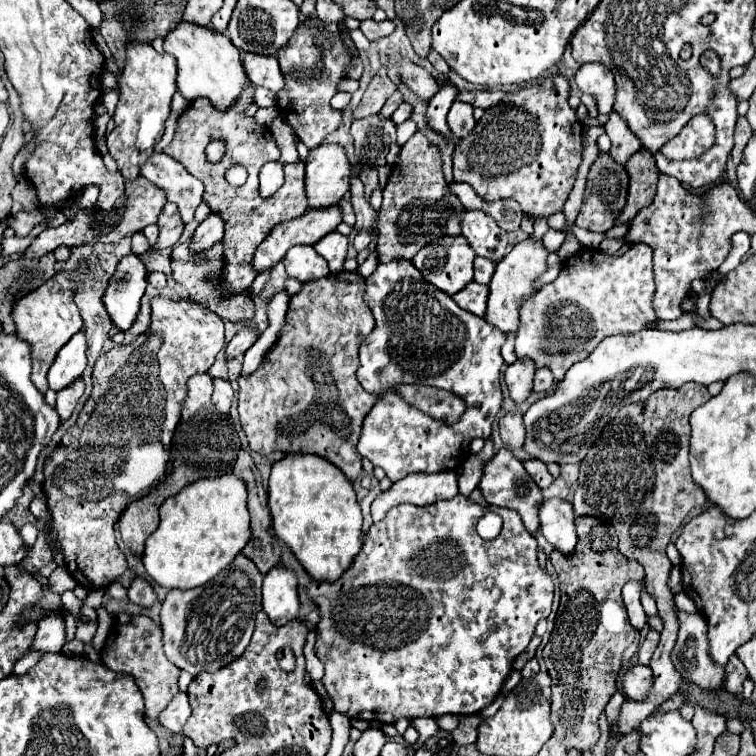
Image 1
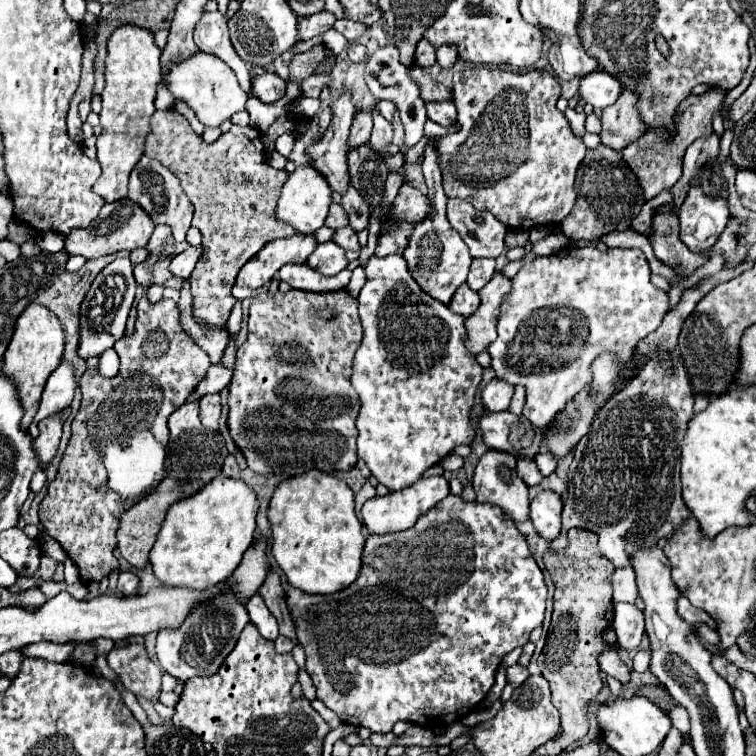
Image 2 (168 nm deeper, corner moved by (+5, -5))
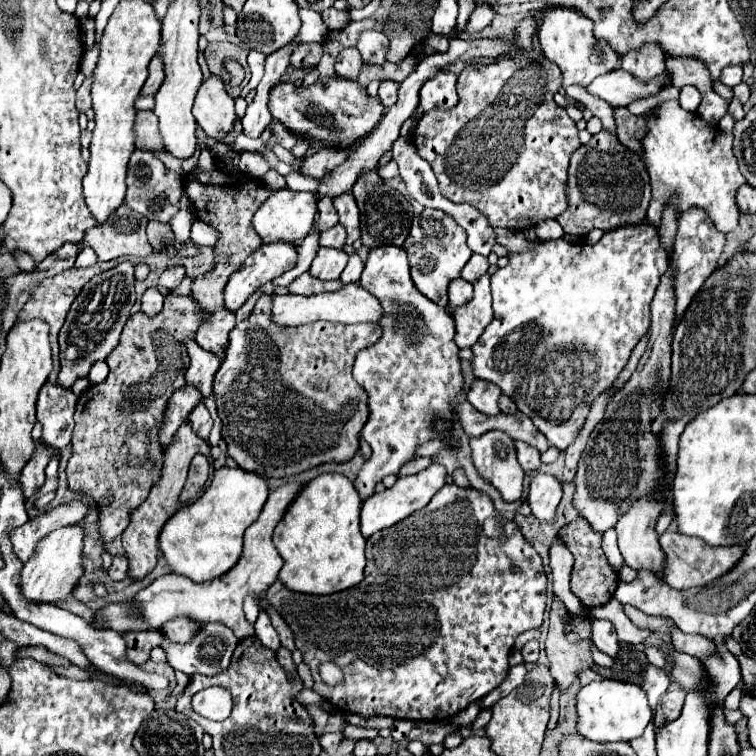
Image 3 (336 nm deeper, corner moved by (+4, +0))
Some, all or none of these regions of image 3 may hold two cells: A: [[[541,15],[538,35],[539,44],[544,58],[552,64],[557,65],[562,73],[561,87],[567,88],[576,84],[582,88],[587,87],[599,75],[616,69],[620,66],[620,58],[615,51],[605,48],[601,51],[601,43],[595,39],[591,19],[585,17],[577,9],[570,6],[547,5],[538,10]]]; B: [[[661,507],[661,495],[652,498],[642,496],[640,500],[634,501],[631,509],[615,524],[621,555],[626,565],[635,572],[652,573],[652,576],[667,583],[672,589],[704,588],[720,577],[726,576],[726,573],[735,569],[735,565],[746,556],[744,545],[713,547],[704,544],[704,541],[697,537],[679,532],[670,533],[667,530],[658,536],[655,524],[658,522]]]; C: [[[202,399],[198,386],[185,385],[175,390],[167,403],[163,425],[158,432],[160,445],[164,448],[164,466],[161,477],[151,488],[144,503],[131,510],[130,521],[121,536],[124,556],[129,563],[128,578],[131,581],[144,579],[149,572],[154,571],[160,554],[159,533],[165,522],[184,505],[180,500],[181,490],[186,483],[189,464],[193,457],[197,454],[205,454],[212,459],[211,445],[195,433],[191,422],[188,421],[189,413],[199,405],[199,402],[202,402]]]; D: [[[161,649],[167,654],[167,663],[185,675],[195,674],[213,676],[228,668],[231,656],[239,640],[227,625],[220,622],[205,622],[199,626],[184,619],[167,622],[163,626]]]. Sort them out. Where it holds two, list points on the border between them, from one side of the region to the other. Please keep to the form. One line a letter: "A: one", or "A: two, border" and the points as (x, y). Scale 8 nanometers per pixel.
A: one
B: two, border (658, 536), (658, 543), (665, 556), (662, 569), (664, 581)
C: two, border (187, 420), (178, 427), (172, 436), (172, 441), (164, 448)
D: two, border (200, 626), (187, 641), (176, 641), (166, 633), (162, 634)

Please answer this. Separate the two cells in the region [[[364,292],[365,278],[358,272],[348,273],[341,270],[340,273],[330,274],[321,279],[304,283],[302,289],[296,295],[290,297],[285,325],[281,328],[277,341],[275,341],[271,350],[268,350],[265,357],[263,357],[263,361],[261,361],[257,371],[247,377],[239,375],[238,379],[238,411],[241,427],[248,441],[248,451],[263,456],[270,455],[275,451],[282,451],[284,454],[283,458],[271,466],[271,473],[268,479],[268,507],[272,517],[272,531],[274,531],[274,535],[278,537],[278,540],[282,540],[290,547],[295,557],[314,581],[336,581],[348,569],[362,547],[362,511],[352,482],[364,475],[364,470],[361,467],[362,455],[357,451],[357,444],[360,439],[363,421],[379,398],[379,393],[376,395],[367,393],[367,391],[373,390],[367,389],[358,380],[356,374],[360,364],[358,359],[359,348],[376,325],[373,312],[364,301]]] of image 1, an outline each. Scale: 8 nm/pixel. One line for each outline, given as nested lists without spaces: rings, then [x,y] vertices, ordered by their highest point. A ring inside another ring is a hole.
[[[341,270],[340,273],[330,274],[321,279],[304,283],[302,289],[290,297],[289,309],[287,310],[286,322],[281,328],[281,331],[277,337],[271,350],[268,350],[261,361],[261,365],[257,368],[257,371],[247,377],[239,375],[239,418],[241,427],[249,445],[249,452],[256,453],[258,455],[270,455],[275,451],[282,451],[286,453],[314,453],[314,455],[320,455],[326,461],[331,461],[336,468],[340,469],[348,481],[355,481],[364,475],[362,469],[361,459],[362,455],[357,451],[357,444],[360,439],[363,421],[367,417],[369,411],[371,411],[373,405],[379,398],[379,393],[373,395],[373,393],[367,393],[367,391],[373,391],[367,389],[357,377],[357,368],[359,368],[360,361],[358,359],[359,348],[363,344],[363,341],[371,334],[375,327],[374,315],[371,309],[369,309],[367,303],[364,301],[365,292],[365,278],[358,272],[348,273]]]
[[[290,452],[271,466],[267,492],[274,535],[290,547],[314,581],[336,581],[362,547],[362,511],[352,481],[348,481],[340,469],[320,455]]]

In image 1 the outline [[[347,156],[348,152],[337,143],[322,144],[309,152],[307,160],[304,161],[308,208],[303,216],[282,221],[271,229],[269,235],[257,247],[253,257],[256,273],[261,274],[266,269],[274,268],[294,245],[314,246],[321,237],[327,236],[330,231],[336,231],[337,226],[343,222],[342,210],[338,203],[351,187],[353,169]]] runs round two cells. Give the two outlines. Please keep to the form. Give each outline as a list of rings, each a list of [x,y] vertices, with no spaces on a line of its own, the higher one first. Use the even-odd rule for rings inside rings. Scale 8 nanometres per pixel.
[[[327,143],[309,152],[305,162],[308,208],[330,208],[350,191],[352,164],[348,152],[337,143]]]
[[[336,204],[330,205],[330,208],[307,208],[303,216],[278,223],[257,247],[255,256],[253,257],[253,266],[255,266],[256,273],[261,274],[261,272],[266,271],[266,269],[274,268],[274,266],[278,264],[278,261],[282,261],[287,250],[294,247],[294,245],[314,246],[321,237],[327,236],[327,233],[330,231],[336,231],[337,226],[342,222],[342,210],[340,205]]]

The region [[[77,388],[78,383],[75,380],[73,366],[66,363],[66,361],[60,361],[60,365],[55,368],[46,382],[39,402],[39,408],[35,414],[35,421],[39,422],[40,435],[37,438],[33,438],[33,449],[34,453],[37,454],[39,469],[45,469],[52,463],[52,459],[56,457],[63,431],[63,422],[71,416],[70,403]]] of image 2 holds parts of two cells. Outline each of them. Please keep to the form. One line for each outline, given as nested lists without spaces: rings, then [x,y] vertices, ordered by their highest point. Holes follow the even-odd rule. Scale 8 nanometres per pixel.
[[[60,361],[58,368],[48,378],[35,414],[35,421],[62,415],[73,400],[75,389],[78,388],[73,366]]]
[[[70,407],[66,408],[62,415],[39,421],[40,435],[33,438],[33,449],[37,454],[39,469],[45,469],[56,457],[63,431],[63,422],[69,416],[71,416]]]

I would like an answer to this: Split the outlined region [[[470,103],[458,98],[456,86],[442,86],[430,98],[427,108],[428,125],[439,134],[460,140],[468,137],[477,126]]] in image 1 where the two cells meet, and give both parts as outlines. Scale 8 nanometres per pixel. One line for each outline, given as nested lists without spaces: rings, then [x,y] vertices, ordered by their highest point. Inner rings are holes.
[[[442,86],[442,89],[438,89],[435,96],[430,98],[427,121],[428,125],[435,129],[435,132],[451,136],[452,132],[447,124],[447,115],[456,99],[458,99],[456,86]]]
[[[461,98],[453,102],[453,106],[447,115],[447,124],[454,139],[460,140],[468,137],[477,126],[477,121],[473,116],[473,109],[470,103],[462,102]]]

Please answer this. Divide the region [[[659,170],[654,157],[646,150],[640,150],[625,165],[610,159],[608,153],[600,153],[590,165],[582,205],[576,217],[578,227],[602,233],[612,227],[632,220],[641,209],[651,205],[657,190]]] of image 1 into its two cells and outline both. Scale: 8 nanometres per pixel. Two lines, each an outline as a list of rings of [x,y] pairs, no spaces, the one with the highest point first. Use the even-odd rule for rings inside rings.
[[[640,150],[625,164],[629,177],[626,204],[618,213],[614,225],[619,226],[632,220],[641,209],[651,205],[657,190],[659,170],[654,157],[646,150]]]
[[[600,153],[596,157],[596,161],[590,165],[584,198],[574,224],[594,233],[602,234],[614,227],[618,213],[622,212],[626,204],[628,186],[629,177],[625,165],[619,165],[618,162],[610,159],[608,153]]]

